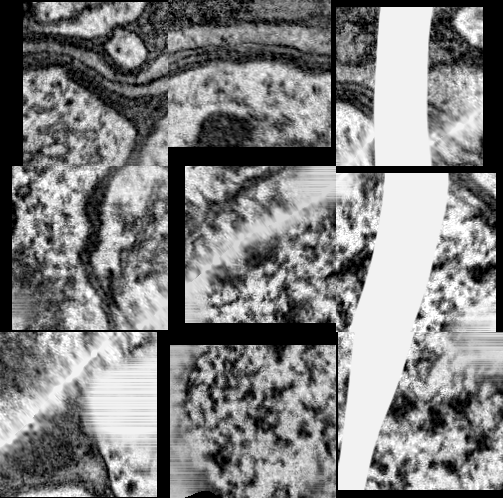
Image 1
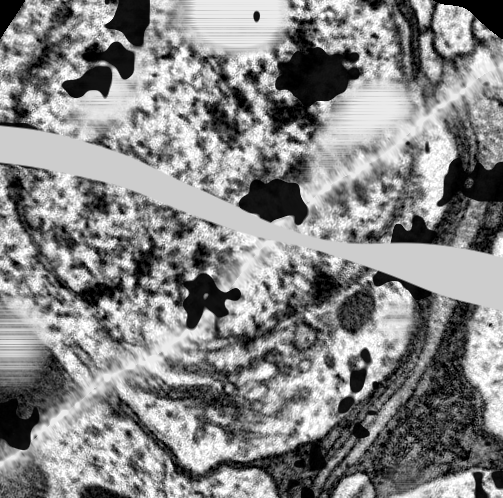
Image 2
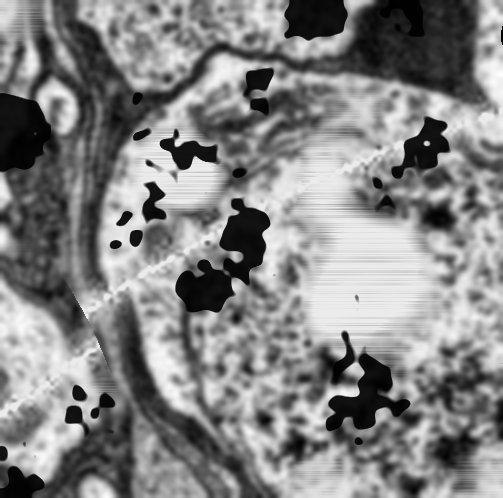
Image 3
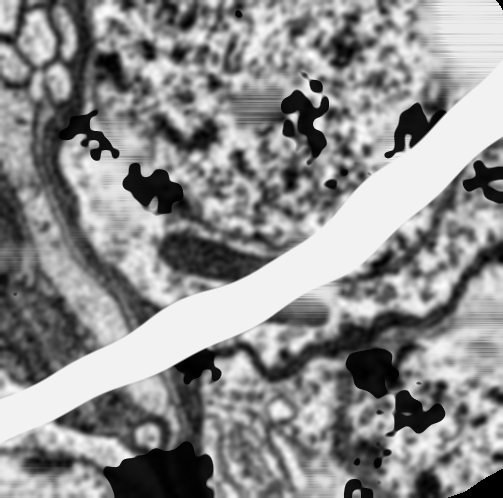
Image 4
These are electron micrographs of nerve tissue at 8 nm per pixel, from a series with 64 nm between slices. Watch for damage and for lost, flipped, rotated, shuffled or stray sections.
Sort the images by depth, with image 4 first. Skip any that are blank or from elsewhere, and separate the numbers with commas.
4, 1, 3, 2

